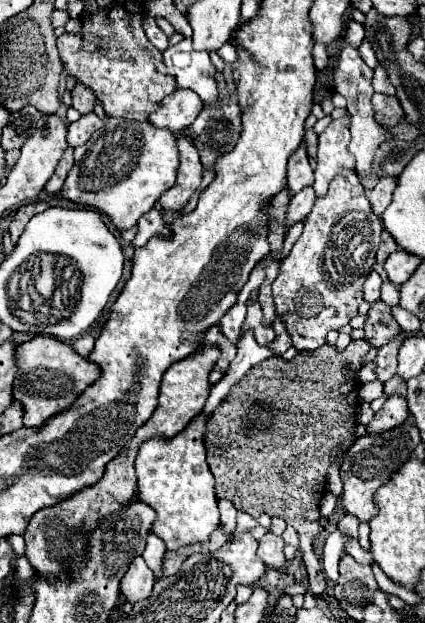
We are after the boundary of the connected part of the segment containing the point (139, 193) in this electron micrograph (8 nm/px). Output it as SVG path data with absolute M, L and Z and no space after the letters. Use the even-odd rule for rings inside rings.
M109 118L103 128L93 132L87 144L75 148L75 164L57 196L83 208L105 212L119 230L127 230L175 184L177 166L175 134L171 136L169 130L153 128L149 122Z

